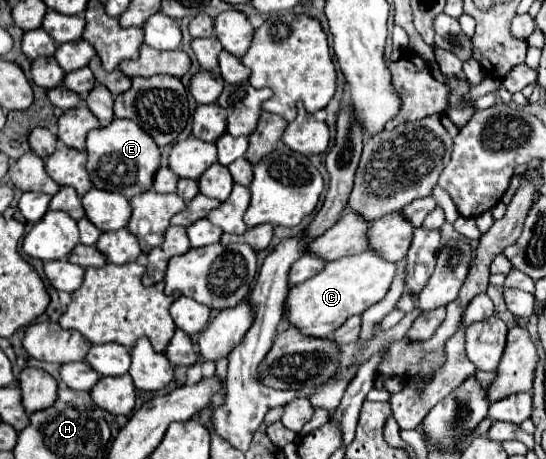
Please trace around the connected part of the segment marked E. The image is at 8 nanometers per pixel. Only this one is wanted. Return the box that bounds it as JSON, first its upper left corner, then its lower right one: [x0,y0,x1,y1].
[87,119,161,199]

